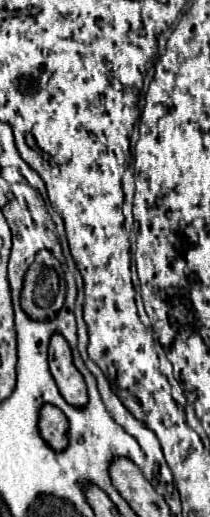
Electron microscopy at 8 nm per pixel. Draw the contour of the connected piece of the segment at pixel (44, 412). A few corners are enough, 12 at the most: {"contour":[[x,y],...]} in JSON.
{"contour":[[54,404],[40,408],[42,438],[62,450],[68,444],[68,420]]}

